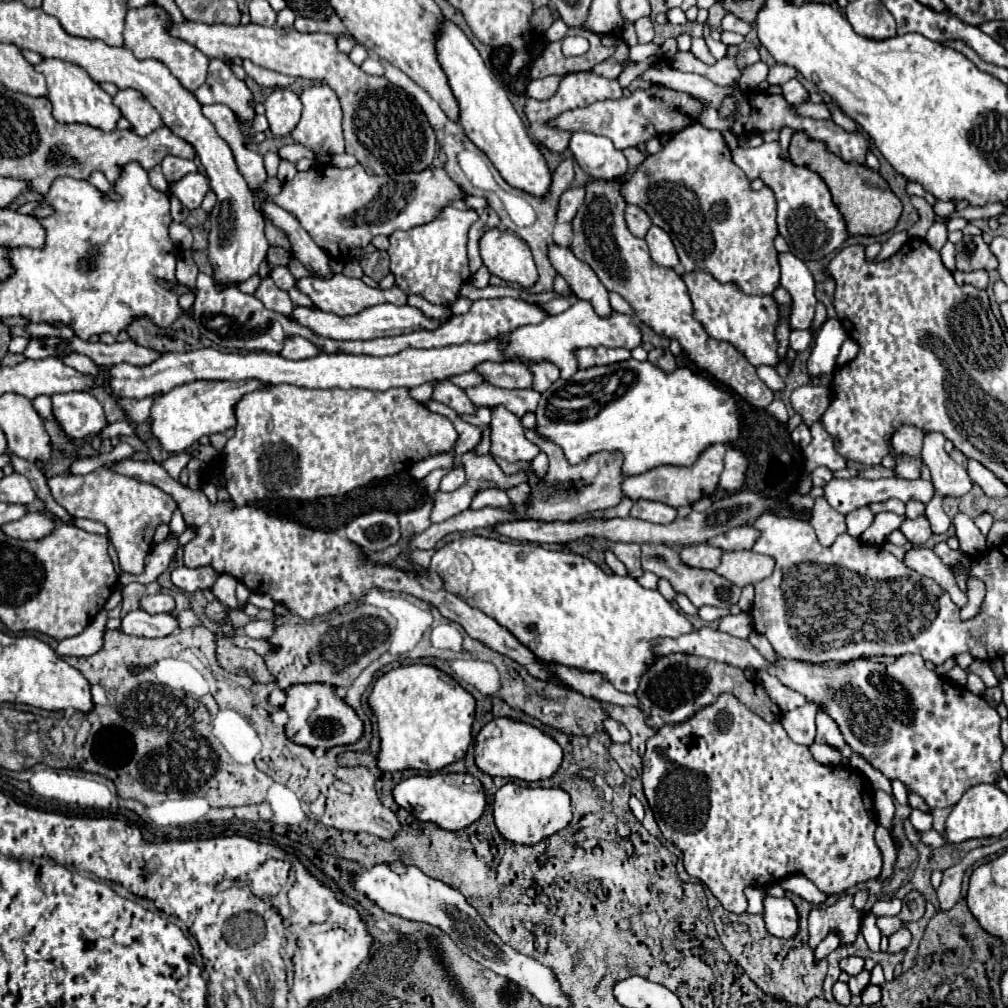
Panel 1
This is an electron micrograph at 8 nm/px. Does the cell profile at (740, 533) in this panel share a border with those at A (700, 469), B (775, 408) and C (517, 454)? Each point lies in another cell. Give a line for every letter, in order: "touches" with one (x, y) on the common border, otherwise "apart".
A: apart
B: apart
C: apart

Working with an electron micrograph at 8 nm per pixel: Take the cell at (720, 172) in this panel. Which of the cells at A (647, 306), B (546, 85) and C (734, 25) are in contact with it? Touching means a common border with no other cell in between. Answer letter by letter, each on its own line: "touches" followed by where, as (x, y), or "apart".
A: touches (630, 177)
B: apart
C: apart

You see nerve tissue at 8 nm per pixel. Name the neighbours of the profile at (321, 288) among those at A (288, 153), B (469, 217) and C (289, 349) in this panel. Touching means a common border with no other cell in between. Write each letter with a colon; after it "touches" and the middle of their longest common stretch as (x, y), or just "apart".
A: apart
B: touches (401, 289)
C: apart

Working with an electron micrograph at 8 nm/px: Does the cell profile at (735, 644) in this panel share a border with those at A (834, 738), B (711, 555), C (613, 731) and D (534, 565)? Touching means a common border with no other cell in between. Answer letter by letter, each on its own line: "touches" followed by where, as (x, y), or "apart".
A: touches (836, 723)
B: apart
C: apart
D: touches (666, 636)

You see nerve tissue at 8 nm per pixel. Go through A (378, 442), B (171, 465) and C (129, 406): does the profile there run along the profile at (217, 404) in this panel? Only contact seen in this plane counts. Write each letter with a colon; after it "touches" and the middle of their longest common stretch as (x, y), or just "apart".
A: touches (243, 397)
B: touches (181, 451)
C: touches (151, 408)

